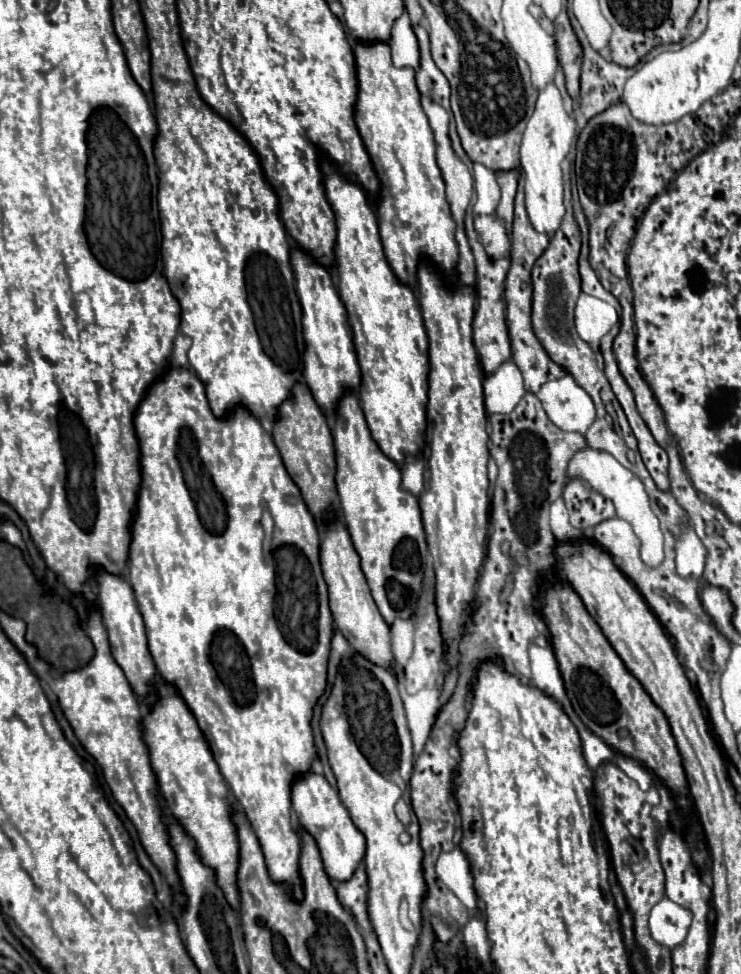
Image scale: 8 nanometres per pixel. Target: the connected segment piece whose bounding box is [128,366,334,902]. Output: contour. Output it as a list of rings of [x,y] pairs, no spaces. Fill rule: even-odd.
[[[170,366],[166,370],[166,376],[162,376],[162,380],[158,380],[158,384],[150,388],[150,392],[146,392],[146,400],[142,400],[142,408],[138,408],[138,416],[134,416],[134,426],[138,428],[138,440],[142,444],[142,496],[138,496],[138,516],[134,518],[134,524],[132,524],[134,540],[130,544],[128,580],[134,588],[136,602],[146,624],[150,654],[154,658],[160,678],[176,688],[178,696],[188,704],[190,712],[198,720],[198,726],[212,750],[212,756],[230,792],[242,806],[262,846],[270,878],[278,884],[288,884],[292,900],[300,902],[304,898],[302,878],[298,872],[302,842],[296,828],[292,826],[292,786],[296,780],[300,780],[300,776],[312,770],[312,762],[316,758],[312,714],[314,714],[314,706],[318,698],[326,692],[330,640],[334,634],[332,614],[328,608],[328,588],[326,588],[326,582],[322,576],[322,564],[320,564],[320,534],[318,534],[316,520],[314,516],[310,516],[298,486],[290,480],[272,436],[244,408],[236,408],[234,414],[222,420],[216,418],[208,406],[204,384],[194,372]],[[264,508],[272,514],[272,520],[274,520],[274,528],[270,536],[266,536],[260,522]]]

